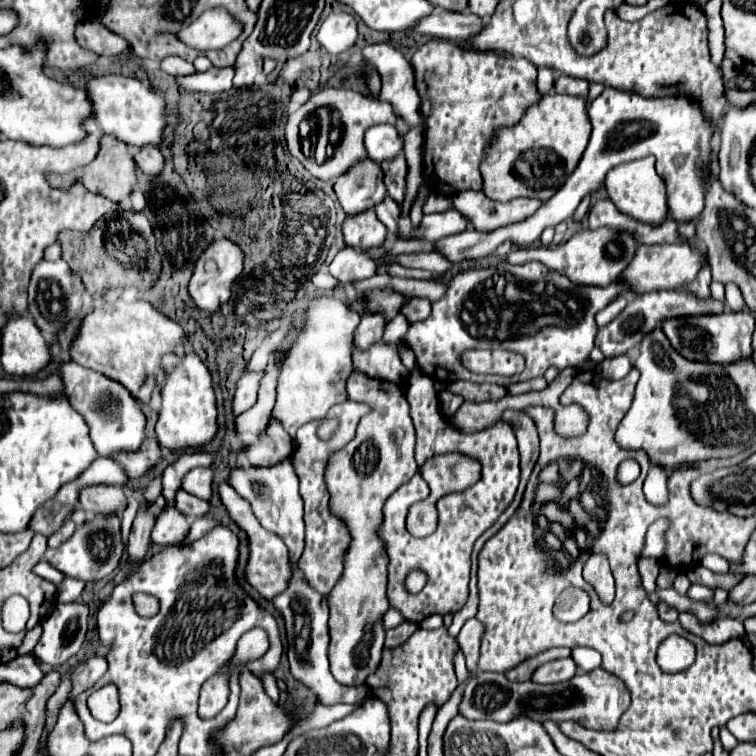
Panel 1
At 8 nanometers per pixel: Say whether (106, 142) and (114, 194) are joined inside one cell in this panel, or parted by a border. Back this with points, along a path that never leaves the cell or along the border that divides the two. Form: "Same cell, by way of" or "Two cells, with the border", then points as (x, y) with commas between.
Same cell, by way of (107, 168)

